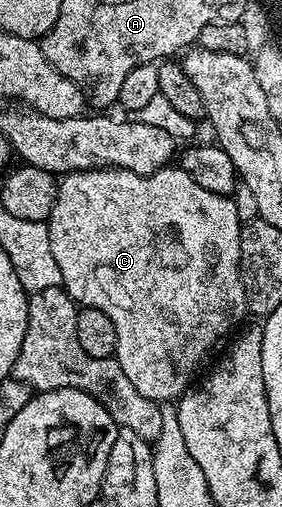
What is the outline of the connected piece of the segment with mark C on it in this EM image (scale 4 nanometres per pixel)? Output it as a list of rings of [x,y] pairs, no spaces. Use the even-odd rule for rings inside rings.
[[[168,164],[152,174],[138,174],[128,170],[78,170],[72,174],[62,175],[55,188],[53,212],[46,220],[49,228],[49,245],[53,247],[53,257],[57,260],[57,268],[61,268],[62,289],[80,307],[97,308],[113,320],[113,328],[117,328],[117,348],[114,359],[121,364],[125,376],[141,396],[156,404],[167,404],[178,399],[192,385],[196,377],[195,369],[203,362],[203,357],[242,320],[248,317],[247,296],[242,286],[239,273],[239,257],[241,244],[239,237],[243,227],[237,216],[237,208],[231,196],[209,192],[209,188],[201,188],[193,176],[180,170],[178,165]]]

